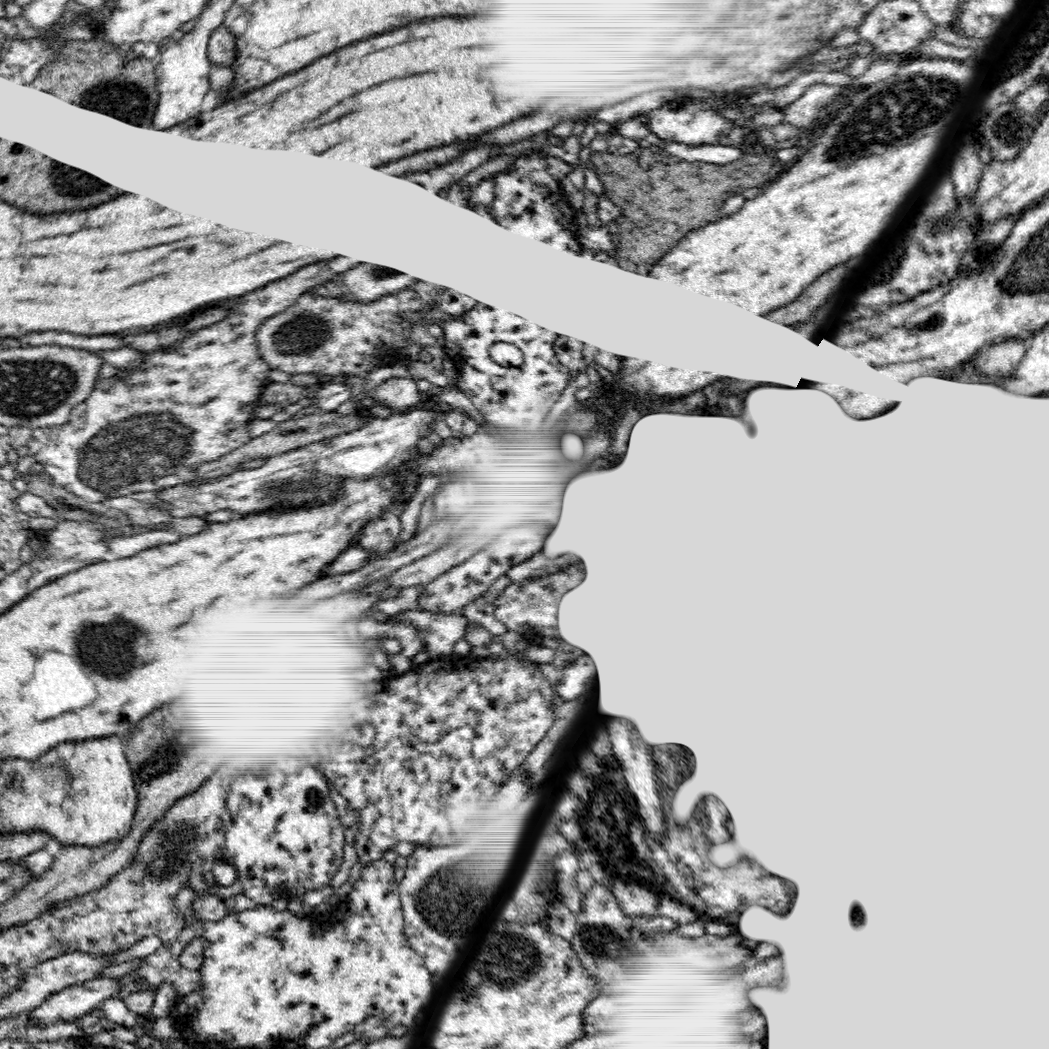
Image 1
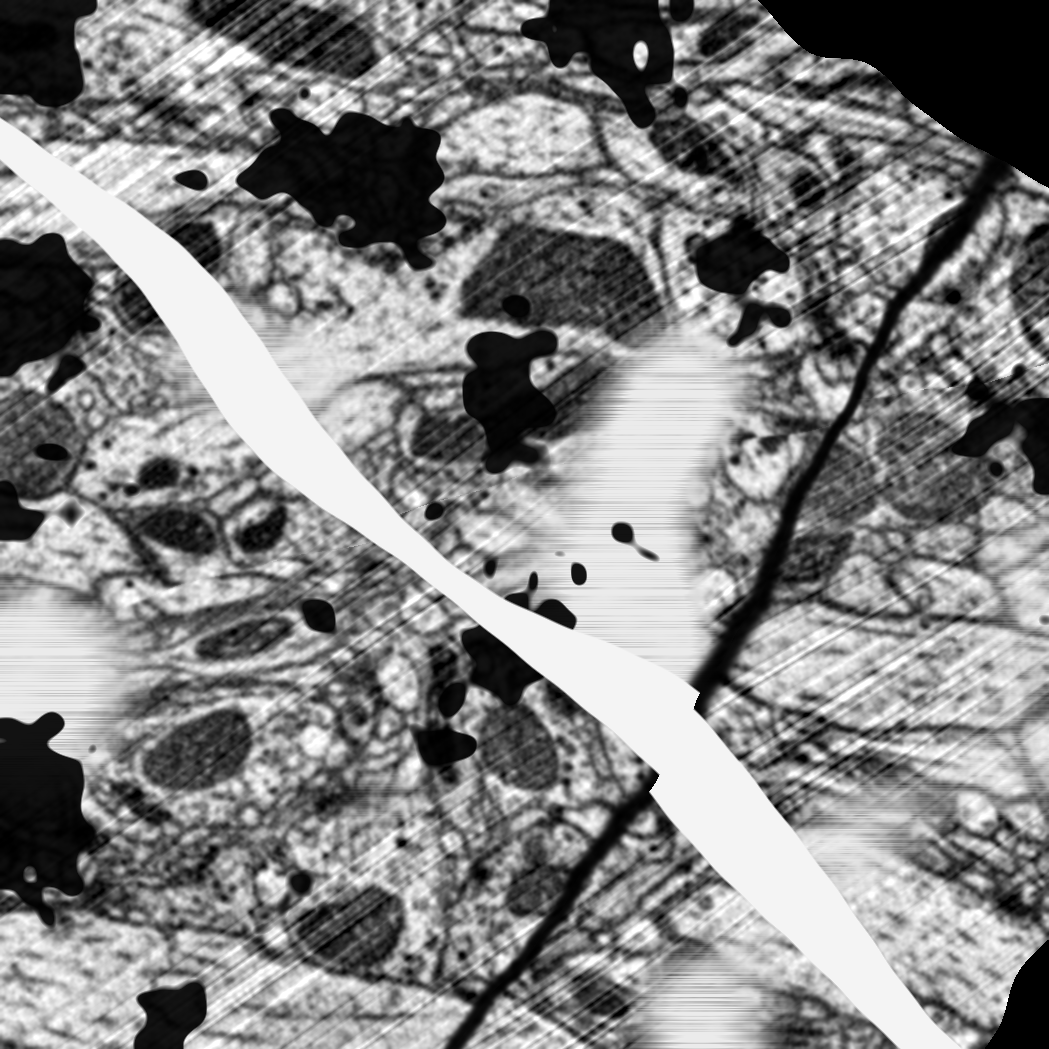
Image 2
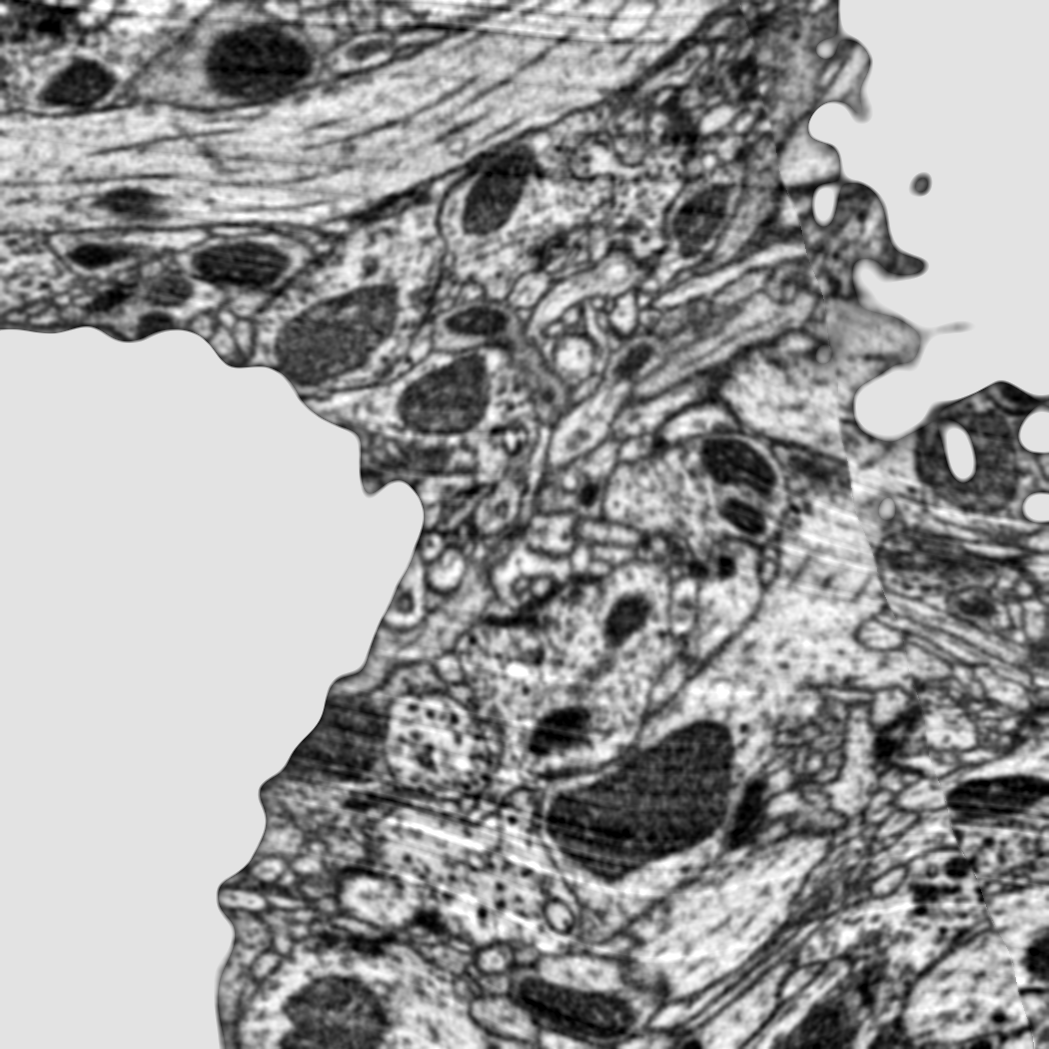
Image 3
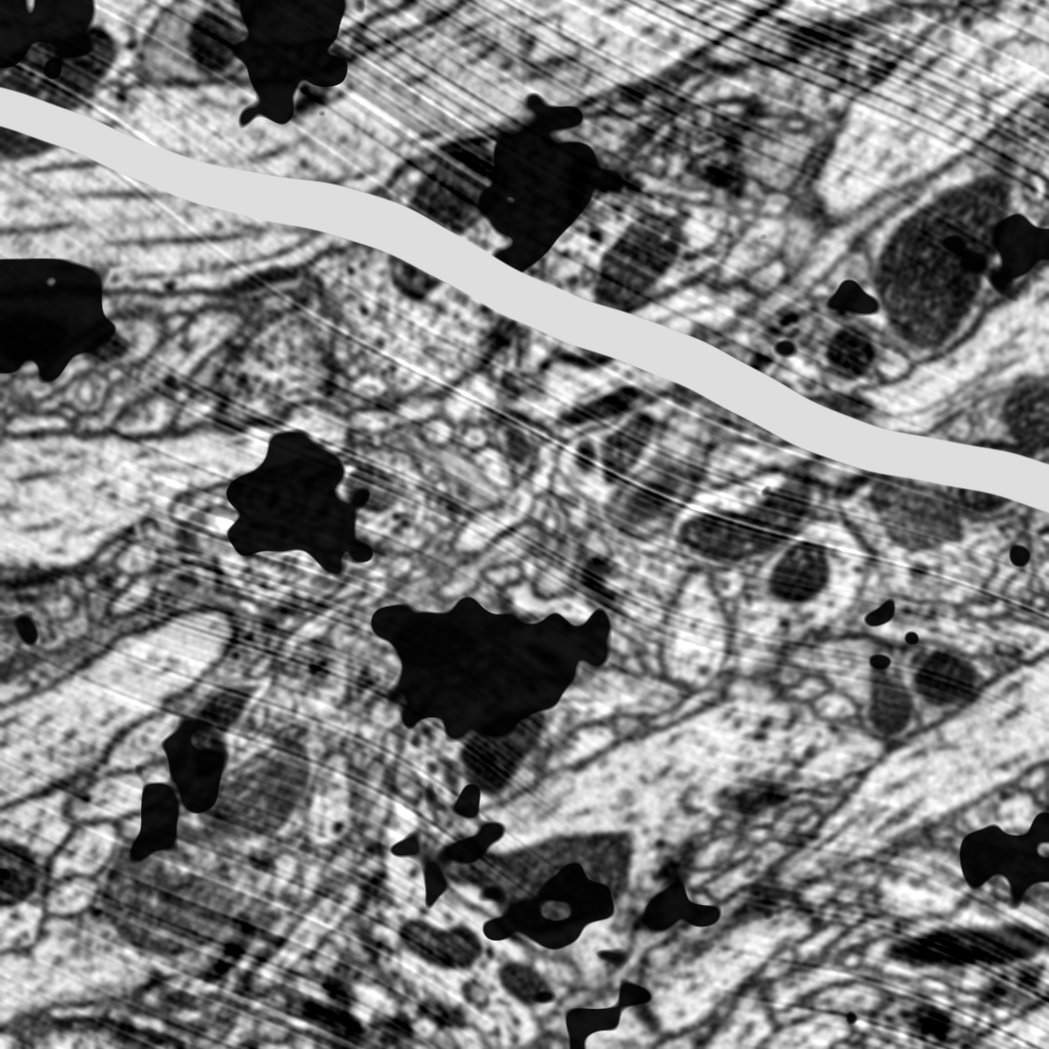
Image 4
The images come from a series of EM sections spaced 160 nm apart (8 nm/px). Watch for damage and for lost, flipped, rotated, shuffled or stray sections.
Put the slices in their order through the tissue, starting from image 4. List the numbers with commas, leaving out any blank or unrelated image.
4, 2, 3, 1

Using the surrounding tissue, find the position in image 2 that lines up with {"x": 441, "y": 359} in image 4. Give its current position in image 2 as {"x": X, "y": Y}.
{"x": 384, "y": 825}

